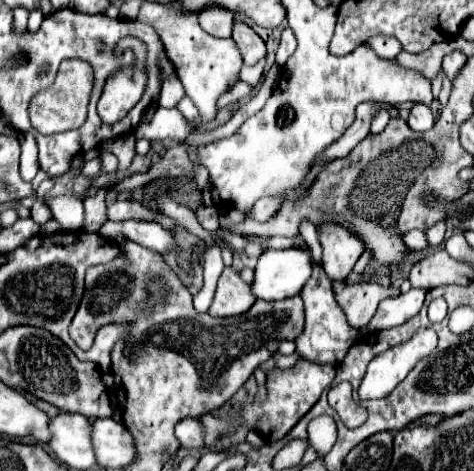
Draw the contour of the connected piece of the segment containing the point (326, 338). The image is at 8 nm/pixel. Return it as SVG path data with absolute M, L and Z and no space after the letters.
M312 261L312 277L302 287L300 297L302 297L304 309L306 309L306 327L300 333L300 337L296 337L296 341L294 341L296 353L300 355L300 359L308 359L314 363L328 363L328 365L340 363L340 359L344 359L348 347L352 347L352 343L358 339L358 331L348 325L344 311L340 307L336 307L336 299L332 295L332 283L316 261Z

